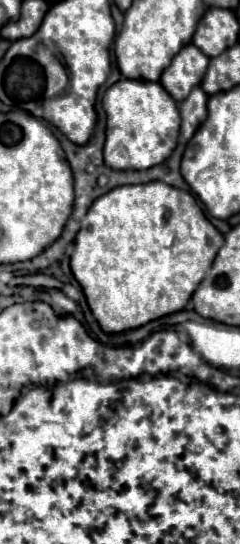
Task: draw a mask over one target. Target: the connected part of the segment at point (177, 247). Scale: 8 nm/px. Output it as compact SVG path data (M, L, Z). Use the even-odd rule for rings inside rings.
M162 181L122 185L98 197L82 219L70 259L72 273L82 285L88 305L106 333L122 333L148 321L182 311L222 247L222 233L206 219L196 199L182 189Z

